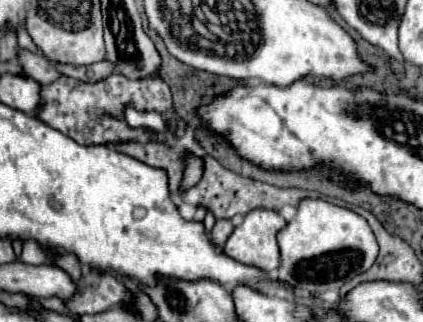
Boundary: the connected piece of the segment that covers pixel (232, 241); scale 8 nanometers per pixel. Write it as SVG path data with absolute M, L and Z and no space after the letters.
M256 208L244 216L240 226L234 228L222 252L242 264L256 266L270 274L280 264L276 232L284 224L286 220L278 212Z

